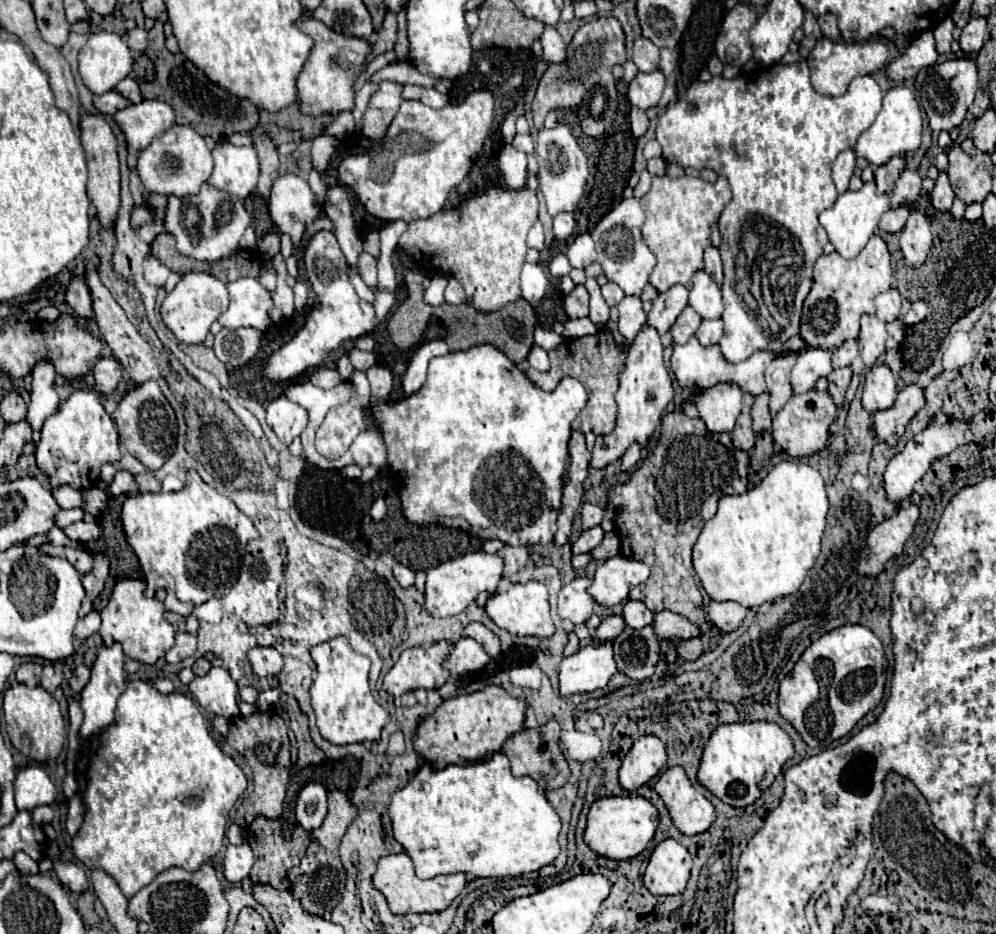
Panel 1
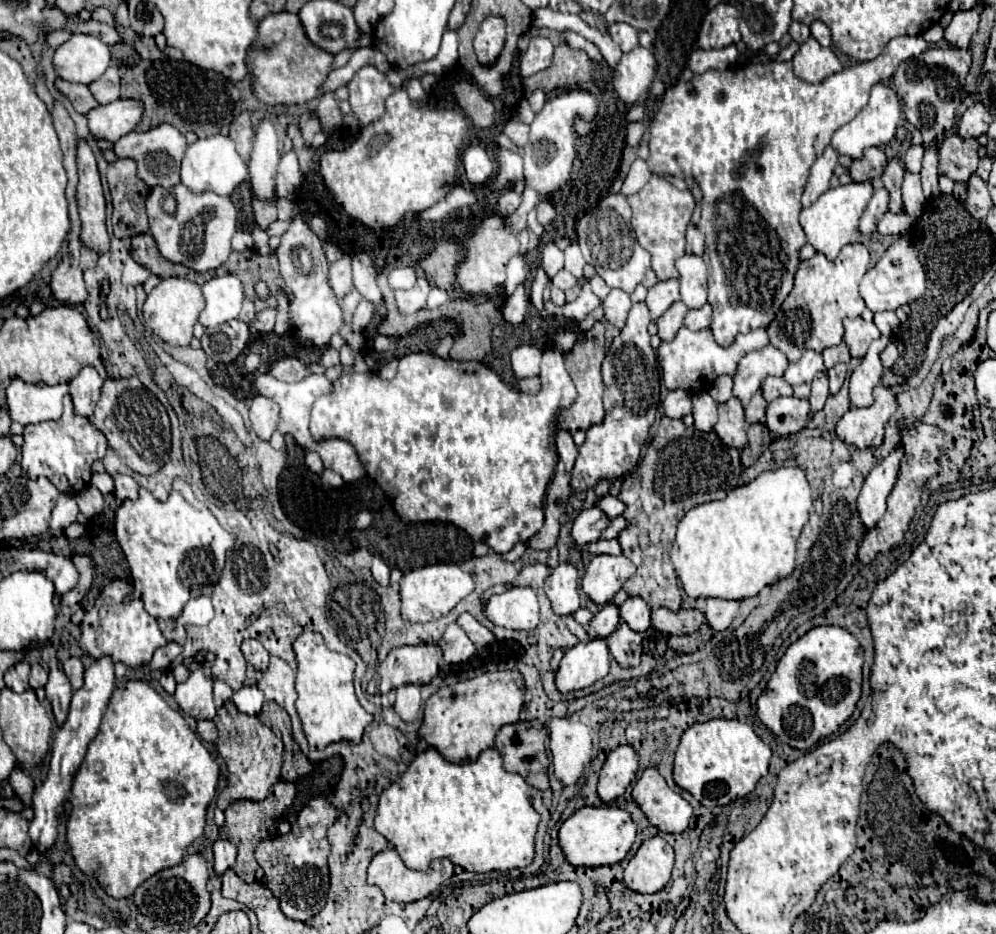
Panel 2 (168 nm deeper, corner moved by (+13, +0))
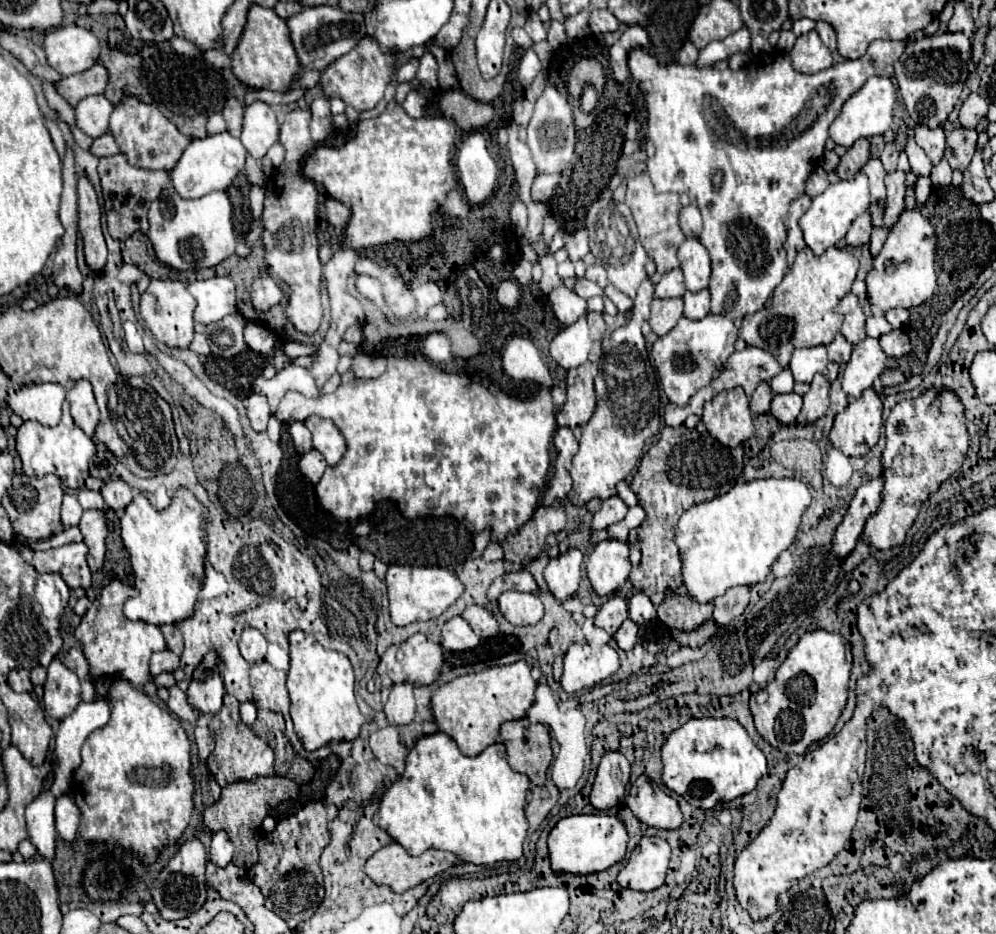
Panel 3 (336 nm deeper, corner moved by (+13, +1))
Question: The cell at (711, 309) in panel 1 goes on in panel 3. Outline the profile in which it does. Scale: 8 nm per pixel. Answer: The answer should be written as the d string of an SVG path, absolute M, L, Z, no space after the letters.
M684 240L678 248L680 268L684 272L684 284L690 292L700 292L708 288L710 278L710 256L698 240Z

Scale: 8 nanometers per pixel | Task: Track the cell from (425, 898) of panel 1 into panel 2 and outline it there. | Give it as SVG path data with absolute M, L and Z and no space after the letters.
M390 847L390 849L384 849L382 853L378 853L370 865L368 865L368 883L370 885L376 885L382 889L384 897L390 899L390 901L400 901L400 903L410 903L410 901L418 901L426 895L430 895L434 889L438 889L440 883L444 883L448 877L452 877L454 873L454 865L450 859L434 859L430 863L430 871L414 871L414 869L408 869L400 855Z

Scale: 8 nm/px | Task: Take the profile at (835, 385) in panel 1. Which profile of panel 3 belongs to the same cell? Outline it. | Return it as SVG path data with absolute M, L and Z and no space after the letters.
M816 374L812 384L810 384L810 392L804 394L804 406L802 406L802 412L798 416L800 424L812 424L826 414L828 388L830 388L830 382L824 378L824 374Z

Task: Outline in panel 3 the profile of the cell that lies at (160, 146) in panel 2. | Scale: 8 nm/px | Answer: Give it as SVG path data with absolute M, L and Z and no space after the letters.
M106 134L106 136L100 136L100 138L94 140L90 152L96 154L96 156L100 156L100 158L102 156L114 156L114 154L118 154L118 144L116 144L116 140L114 140L112 134Z

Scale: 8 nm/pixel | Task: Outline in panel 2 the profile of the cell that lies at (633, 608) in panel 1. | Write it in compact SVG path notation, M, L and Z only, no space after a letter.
M628 597L624 605L620 605L620 617L634 631L646 631L650 627L650 607L642 597Z

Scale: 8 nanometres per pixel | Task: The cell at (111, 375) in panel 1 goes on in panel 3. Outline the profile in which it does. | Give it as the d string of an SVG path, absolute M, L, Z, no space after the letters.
M78 380L70 390L66 400L72 406L72 418L74 422L88 434L94 434L94 428L98 424L98 406L94 400L92 384L88 380Z

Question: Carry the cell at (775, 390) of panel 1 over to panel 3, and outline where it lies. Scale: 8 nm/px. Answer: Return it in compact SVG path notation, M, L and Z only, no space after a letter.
M786 368L782 370L772 382L770 382L770 388L774 394L784 394L784 392L792 392L792 386L794 386L794 378L792 378L792 372Z

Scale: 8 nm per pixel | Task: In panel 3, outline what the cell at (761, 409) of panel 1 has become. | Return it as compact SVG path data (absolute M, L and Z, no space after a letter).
M766 382L758 384L754 396L750 398L750 410L752 410L754 414L766 414L766 412L770 410L772 396L774 396L774 394L772 394L772 390L770 390L770 386L768 386Z

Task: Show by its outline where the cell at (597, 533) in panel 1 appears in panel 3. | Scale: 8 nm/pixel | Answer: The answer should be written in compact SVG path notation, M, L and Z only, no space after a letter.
M616 496L604 500L602 506L600 506L600 510L592 516L590 530L592 530L592 532L606 530L610 524L620 522L620 520L626 516L626 510L628 510L628 506L626 506L620 498L616 498Z

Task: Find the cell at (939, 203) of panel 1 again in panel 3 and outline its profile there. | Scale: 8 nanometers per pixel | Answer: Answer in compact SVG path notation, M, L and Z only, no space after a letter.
M916 126L916 136L914 138L916 138L916 144L926 152L926 156L936 166L944 156L944 132L942 132L942 128L930 130L930 128Z

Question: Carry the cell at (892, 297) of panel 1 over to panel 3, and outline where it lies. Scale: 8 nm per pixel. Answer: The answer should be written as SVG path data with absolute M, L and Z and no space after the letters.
M918 177L915 195L918 209L904 210L898 224L892 228L884 248L874 258L874 268L866 276L868 300L872 306L878 306L882 312L894 308L912 308L931 299L937 290L937 276L934 274L936 258L936 236L932 224L922 216L920 207L926 203L933 189L930 177Z

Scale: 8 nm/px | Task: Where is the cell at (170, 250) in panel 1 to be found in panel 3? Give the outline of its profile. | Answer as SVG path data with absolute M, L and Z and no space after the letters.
M134 232L134 236L130 236L126 242L126 248L122 252L124 262L138 266L140 270L144 270L150 278L170 278L170 280L182 280L182 272L170 268L168 264L160 262L154 252L152 252L152 244L148 240L146 234L142 232Z

